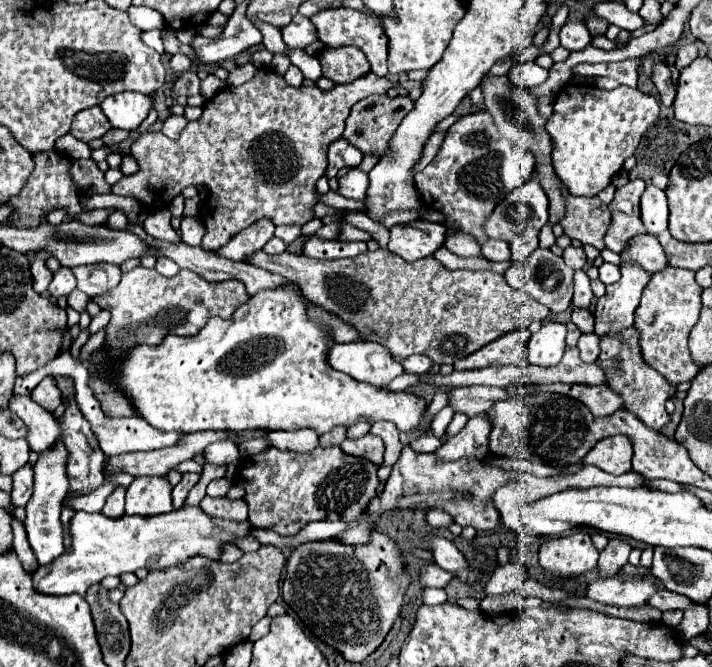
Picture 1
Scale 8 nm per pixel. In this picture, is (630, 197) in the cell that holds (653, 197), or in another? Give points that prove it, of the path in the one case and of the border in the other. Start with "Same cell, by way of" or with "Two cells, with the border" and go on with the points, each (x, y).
Two cells, with the border (645, 233), (645, 228), (641, 221), (640, 200), (642, 194), (644, 193), (644, 190), (647, 188), (647, 185), (649, 183)

